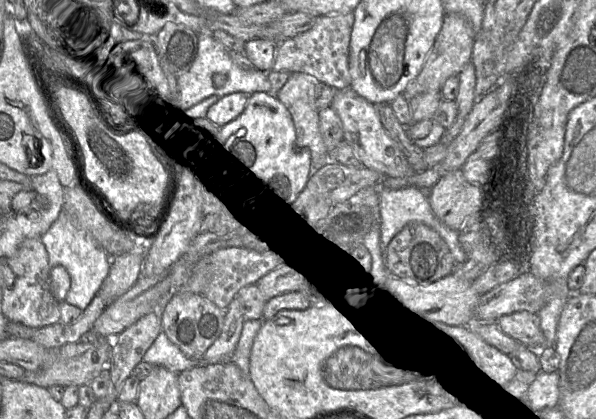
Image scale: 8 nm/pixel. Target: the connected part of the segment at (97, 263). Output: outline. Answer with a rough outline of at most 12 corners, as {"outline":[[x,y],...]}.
{"outline":[[63,208],[40,239],[50,267],[62,265],[64,301],[83,311],[110,271],[111,258]]}

